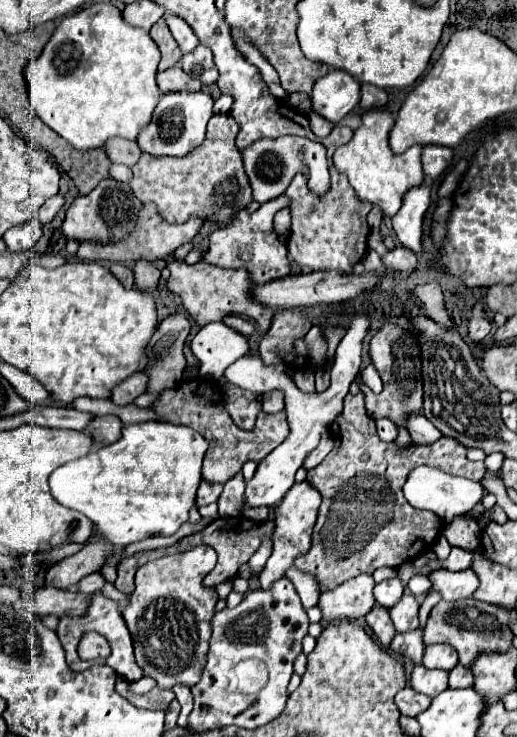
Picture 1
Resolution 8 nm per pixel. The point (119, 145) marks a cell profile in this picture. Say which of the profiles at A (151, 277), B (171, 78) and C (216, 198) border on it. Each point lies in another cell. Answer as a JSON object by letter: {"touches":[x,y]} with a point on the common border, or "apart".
{"A":"apart","B":"apart","C":{"touches":[137,161]}}

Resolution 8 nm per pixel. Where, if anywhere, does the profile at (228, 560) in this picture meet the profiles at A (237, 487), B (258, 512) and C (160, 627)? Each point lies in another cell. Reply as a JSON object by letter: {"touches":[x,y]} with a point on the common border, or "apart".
{"A":{"touches":[230,517]},"B":{"touches":[254,521]},"C":{"touches":[191,549]}}

